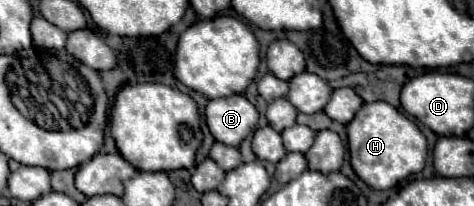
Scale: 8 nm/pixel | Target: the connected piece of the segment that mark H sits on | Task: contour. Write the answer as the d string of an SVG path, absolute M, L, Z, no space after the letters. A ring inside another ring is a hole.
M377 100L363 104L355 118L347 124L349 154L355 174L375 190L389 190L401 180L417 174L425 166L427 140L417 124L399 112L395 106Z

